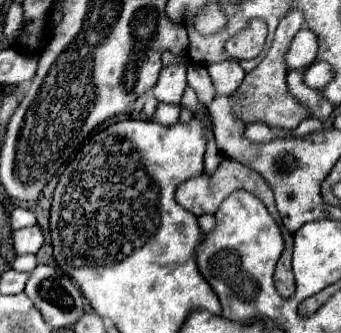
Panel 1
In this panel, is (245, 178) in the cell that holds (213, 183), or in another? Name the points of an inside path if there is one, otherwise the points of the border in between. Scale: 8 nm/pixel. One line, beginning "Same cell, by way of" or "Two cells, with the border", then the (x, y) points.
Same cell, by way of (237, 171)

